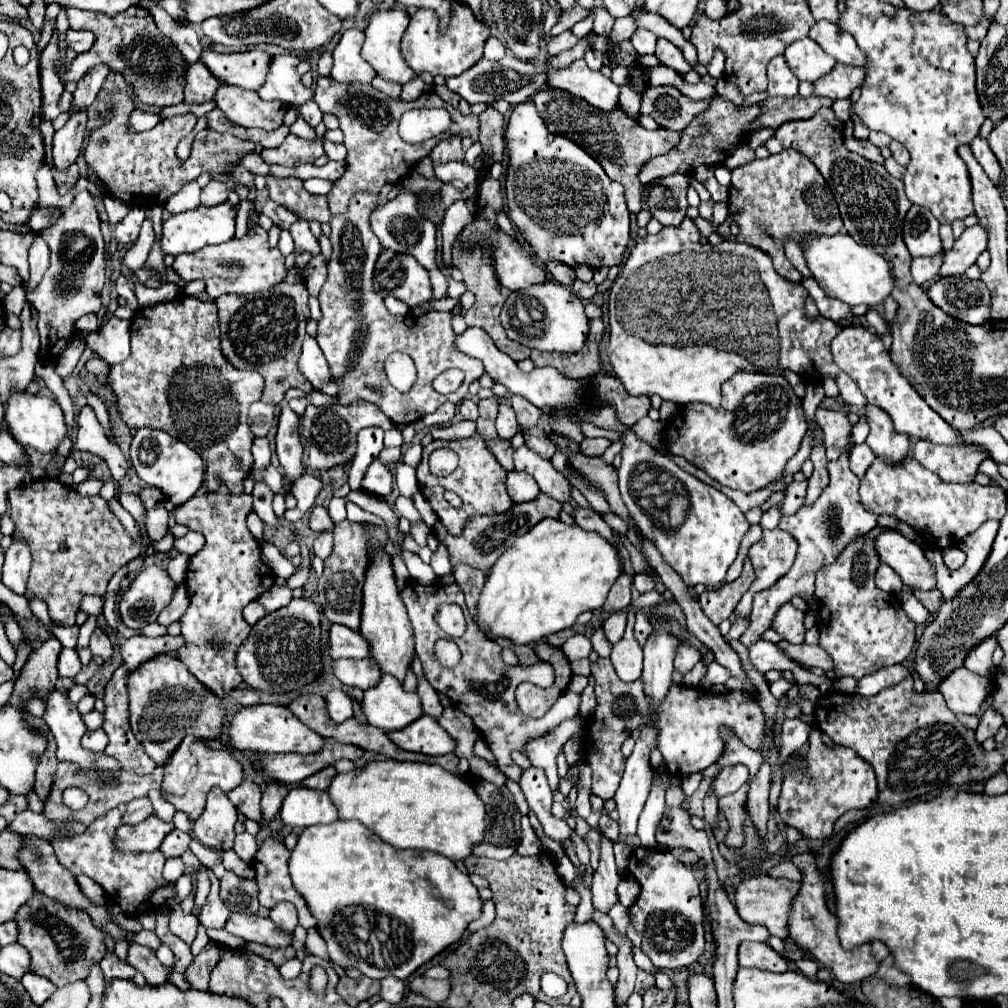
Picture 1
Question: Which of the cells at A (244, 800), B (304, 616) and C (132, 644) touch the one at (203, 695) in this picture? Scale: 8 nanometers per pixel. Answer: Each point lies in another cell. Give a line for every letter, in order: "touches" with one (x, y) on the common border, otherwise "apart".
A: apart
B: apart
C: touches (153, 657)

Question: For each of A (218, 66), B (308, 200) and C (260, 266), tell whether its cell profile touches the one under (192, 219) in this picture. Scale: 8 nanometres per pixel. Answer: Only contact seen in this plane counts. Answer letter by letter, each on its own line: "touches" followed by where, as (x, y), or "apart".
A: apart
B: apart
C: touches (204, 246)

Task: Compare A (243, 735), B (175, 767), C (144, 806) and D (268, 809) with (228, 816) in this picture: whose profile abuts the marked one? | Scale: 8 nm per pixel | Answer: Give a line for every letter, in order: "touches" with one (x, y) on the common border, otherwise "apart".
A: apart
B: touches (205, 800)
C: apart
D: apart

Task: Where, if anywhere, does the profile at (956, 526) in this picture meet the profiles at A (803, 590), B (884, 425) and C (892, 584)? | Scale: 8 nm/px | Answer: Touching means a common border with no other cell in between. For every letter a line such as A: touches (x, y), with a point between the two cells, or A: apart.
A: touches (862, 502)
B: touches (893, 463)
C: apart

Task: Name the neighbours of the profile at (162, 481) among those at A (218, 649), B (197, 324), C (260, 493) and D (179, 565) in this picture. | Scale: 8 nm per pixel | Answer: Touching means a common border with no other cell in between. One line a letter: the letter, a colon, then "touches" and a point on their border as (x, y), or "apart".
A: touches (184, 502)
B: touches (183, 442)
C: apart
D: apart

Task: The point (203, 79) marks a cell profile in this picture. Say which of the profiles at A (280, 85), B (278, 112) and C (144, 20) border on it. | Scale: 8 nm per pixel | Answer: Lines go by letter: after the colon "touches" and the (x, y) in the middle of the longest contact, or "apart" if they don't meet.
A: apart
B: touches (216, 90)
C: touches (182, 83)

